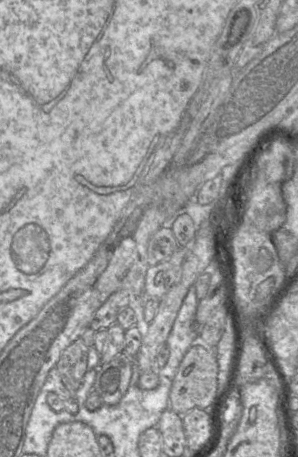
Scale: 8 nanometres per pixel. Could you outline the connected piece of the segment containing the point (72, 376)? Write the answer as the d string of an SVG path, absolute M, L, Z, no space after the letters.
M78 338L62 352L55 366L64 386L70 391L72 399L87 371L88 350L83 340Z

